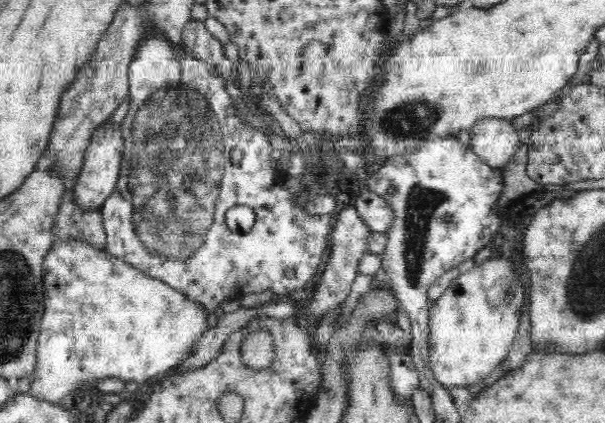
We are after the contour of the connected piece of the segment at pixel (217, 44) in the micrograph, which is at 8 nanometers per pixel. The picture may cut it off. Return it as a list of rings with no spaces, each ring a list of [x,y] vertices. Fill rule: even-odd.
[[[204,21],[187,22],[182,32],[182,40],[187,53],[207,64],[219,62],[225,56],[222,43],[207,31]]]

